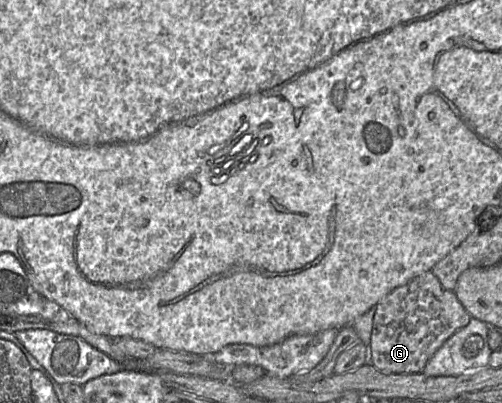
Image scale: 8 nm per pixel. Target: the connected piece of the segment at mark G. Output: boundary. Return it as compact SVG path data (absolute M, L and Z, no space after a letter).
M431 271L422 273L391 291L377 304L369 362L386 375L422 373L443 343L470 320L471 316L452 290L444 288Z

